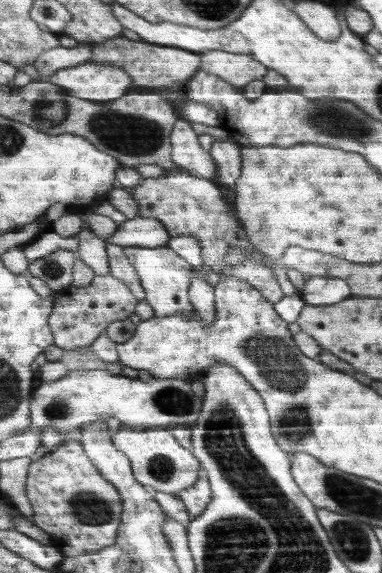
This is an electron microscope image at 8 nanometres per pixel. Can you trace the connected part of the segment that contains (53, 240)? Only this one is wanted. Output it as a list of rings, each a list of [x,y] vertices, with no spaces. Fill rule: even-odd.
[[[50,230],[27,244],[25,246],[25,252],[28,256],[28,260],[34,263],[38,260],[42,260],[42,258],[50,256],[50,254],[58,252],[60,249],[72,250],[76,254],[79,254],[81,244],[82,234],[65,237],[54,230]]]

